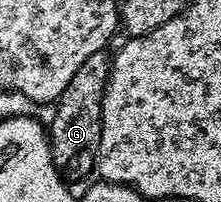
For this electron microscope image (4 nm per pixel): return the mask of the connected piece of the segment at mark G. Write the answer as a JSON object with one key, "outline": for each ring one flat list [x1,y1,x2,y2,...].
{"outline":[[97,51,76,69,76,77,68,81,68,89,56,100,53,108,54,120,48,123,48,134,50,136,50,151,54,154,54,164,62,178,67,181,82,179,85,175,93,176,98,166,98,150,100,149,100,133,102,132,102,98,106,93,106,82,110,80,110,68,112,59,106,51]]}

